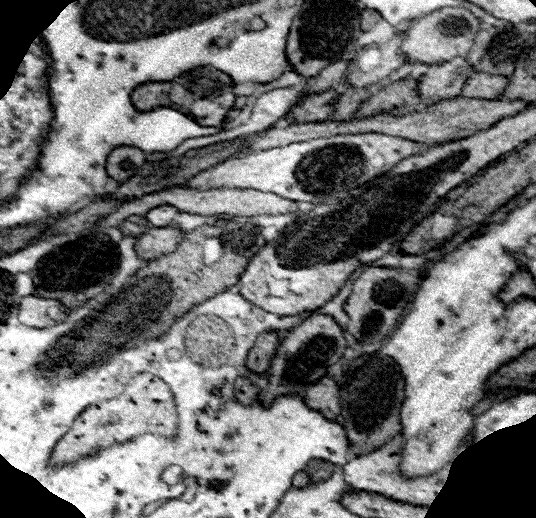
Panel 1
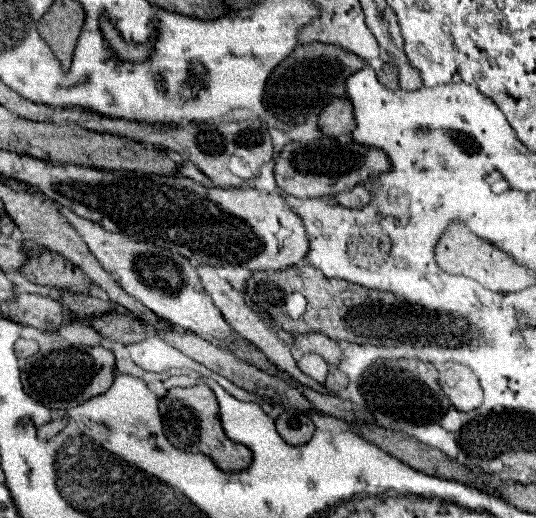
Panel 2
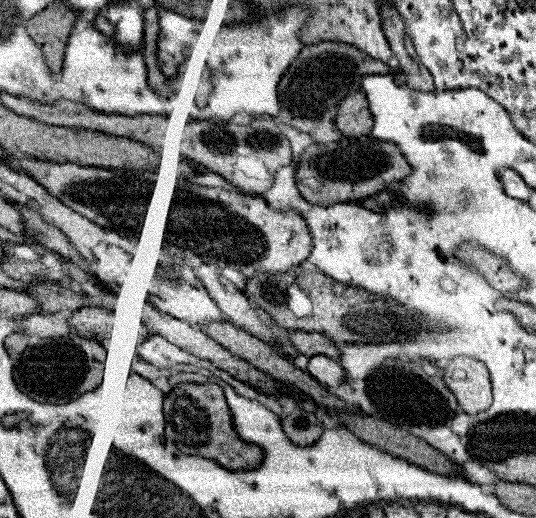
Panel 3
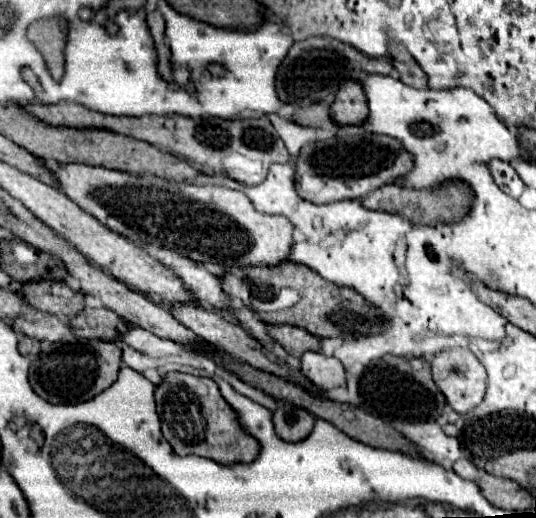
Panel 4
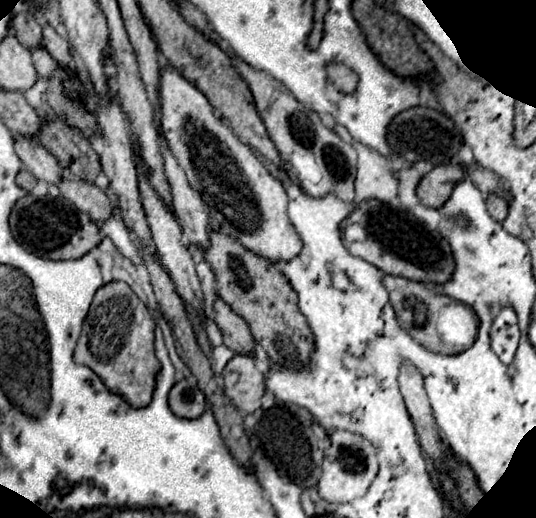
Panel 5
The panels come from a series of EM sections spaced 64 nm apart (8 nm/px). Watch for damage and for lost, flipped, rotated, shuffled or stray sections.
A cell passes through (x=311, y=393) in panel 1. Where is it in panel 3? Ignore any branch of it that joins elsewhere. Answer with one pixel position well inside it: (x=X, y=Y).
(x=353, y=120)

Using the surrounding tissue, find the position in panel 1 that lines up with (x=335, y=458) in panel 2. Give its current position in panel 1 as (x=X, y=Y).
(x=77, y=172)

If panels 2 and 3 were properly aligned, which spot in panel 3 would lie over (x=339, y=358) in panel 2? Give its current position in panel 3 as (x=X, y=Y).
(x=346, y=360)

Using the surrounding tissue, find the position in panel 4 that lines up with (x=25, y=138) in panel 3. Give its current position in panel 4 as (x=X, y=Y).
(x=30, y=140)

